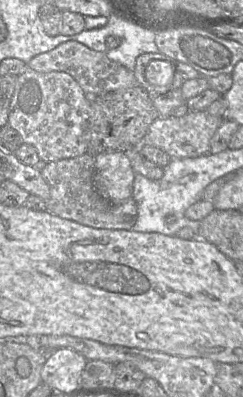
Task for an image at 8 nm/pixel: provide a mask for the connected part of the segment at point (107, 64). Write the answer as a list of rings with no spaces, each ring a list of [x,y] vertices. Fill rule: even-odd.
[[[78,41],[63,42],[50,51],[38,54],[31,58],[27,66],[38,72],[61,71],[70,74],[90,98],[139,85],[132,70]]]

